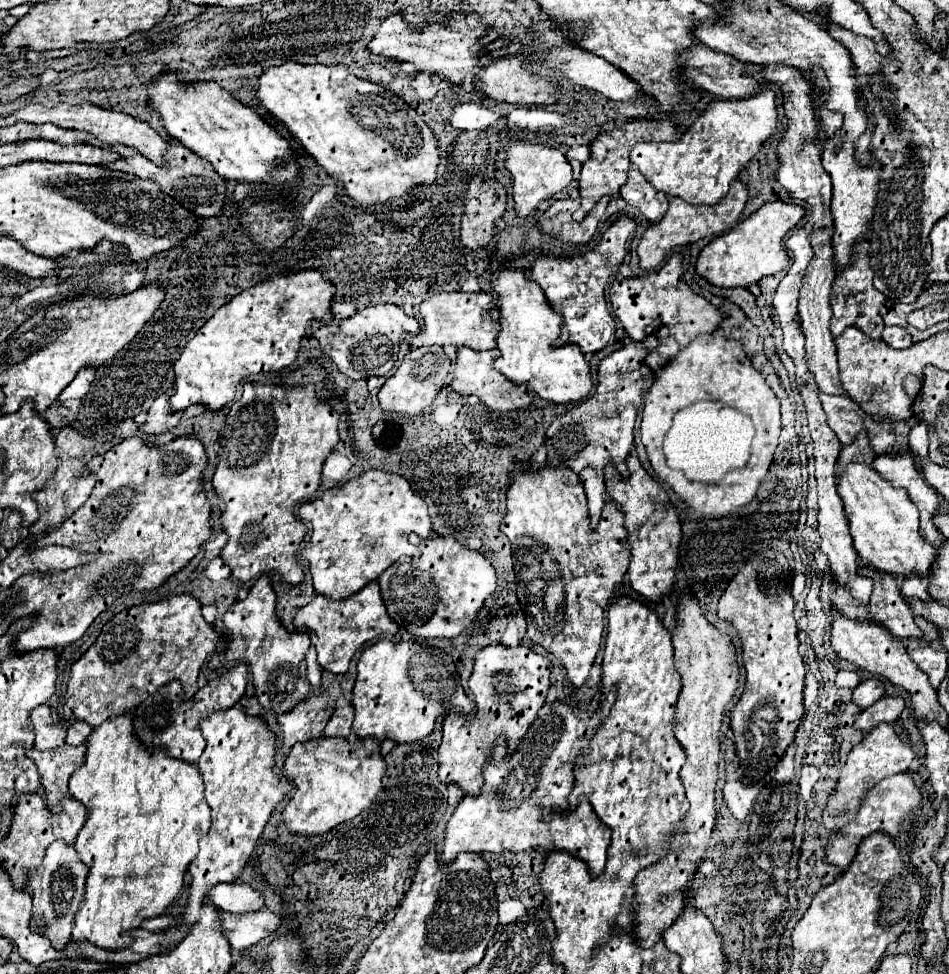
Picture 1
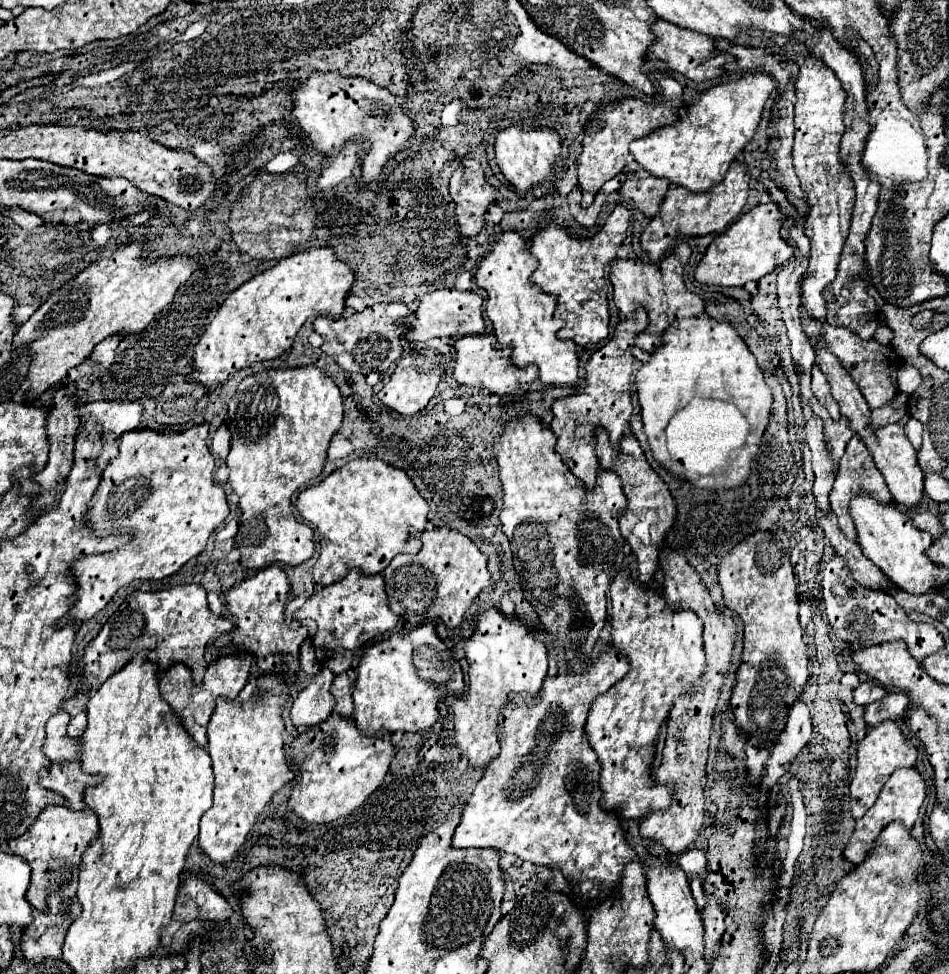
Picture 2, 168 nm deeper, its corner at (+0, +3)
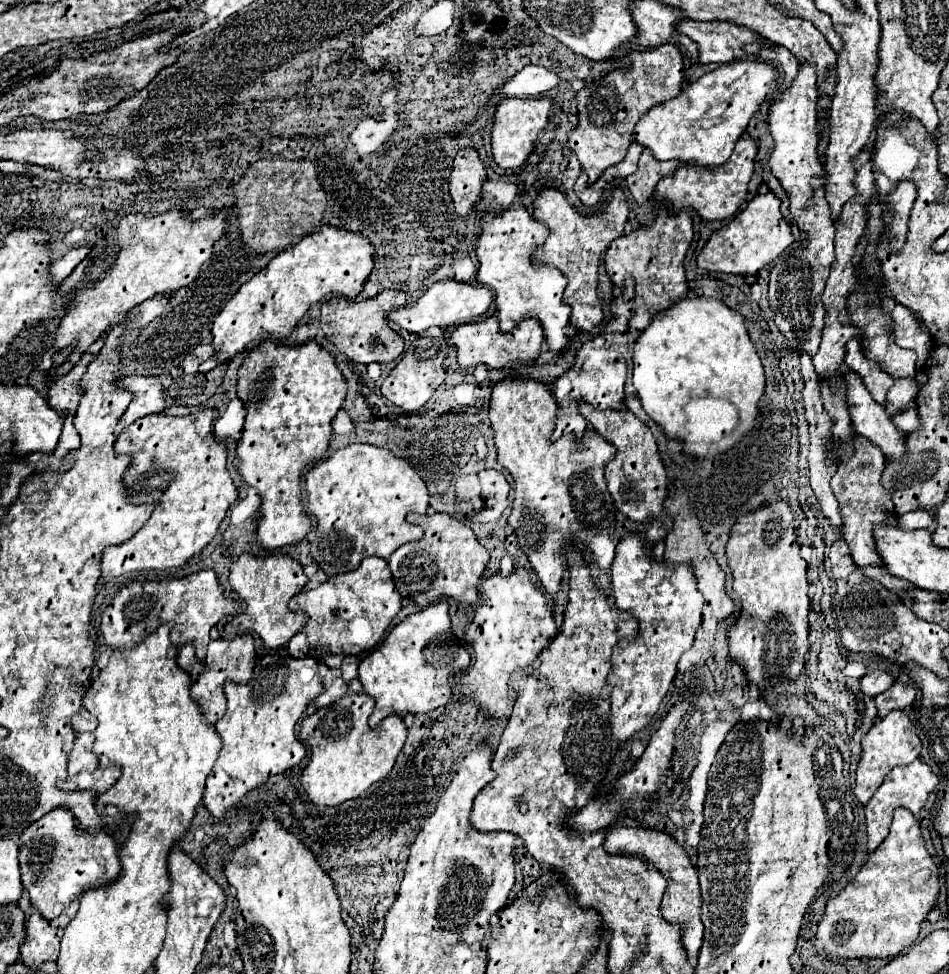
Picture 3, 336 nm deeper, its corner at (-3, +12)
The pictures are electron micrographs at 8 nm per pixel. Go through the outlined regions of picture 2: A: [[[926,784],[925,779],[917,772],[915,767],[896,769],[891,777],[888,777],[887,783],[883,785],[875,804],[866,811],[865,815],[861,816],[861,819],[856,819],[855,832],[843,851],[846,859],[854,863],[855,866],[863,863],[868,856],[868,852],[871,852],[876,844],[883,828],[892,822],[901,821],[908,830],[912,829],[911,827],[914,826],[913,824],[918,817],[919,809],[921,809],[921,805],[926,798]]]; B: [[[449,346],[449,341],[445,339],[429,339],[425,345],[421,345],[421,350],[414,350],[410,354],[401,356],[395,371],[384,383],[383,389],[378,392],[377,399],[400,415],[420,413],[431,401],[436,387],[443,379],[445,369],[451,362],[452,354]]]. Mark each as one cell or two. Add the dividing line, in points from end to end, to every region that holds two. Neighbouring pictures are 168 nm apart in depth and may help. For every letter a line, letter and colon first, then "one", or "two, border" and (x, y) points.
A: one
B: one

